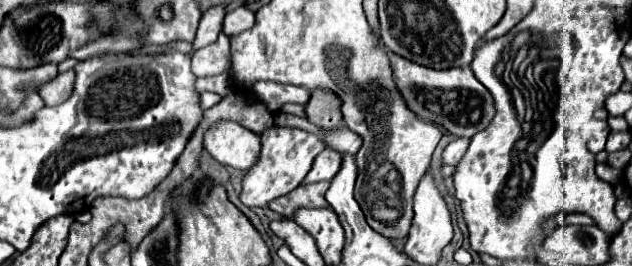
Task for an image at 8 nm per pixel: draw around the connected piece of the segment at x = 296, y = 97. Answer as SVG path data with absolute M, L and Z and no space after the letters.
M259 81L257 85L251 87L255 95L265 101L271 111L279 111L283 103L301 103L305 105L309 101L309 91L303 87L293 87L293 85L279 85L271 81Z

